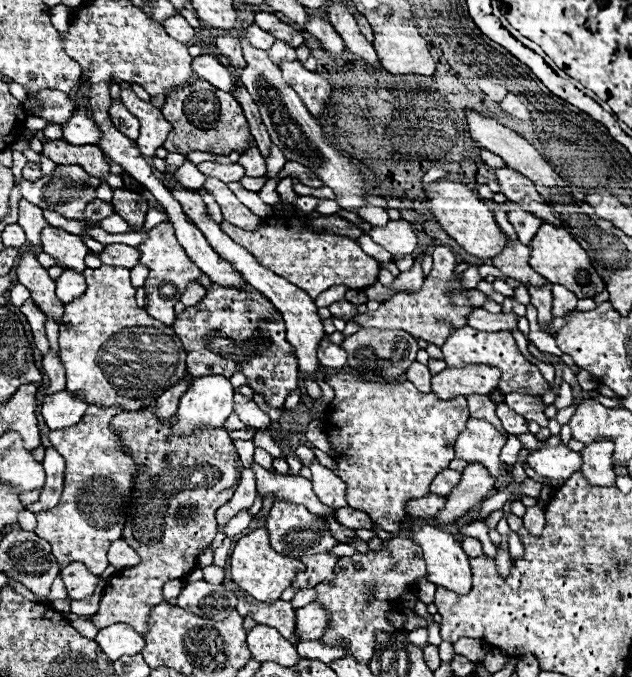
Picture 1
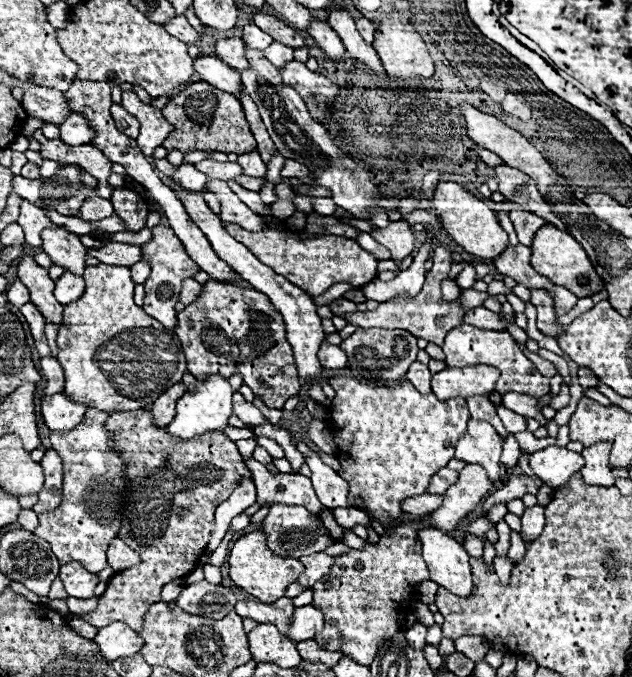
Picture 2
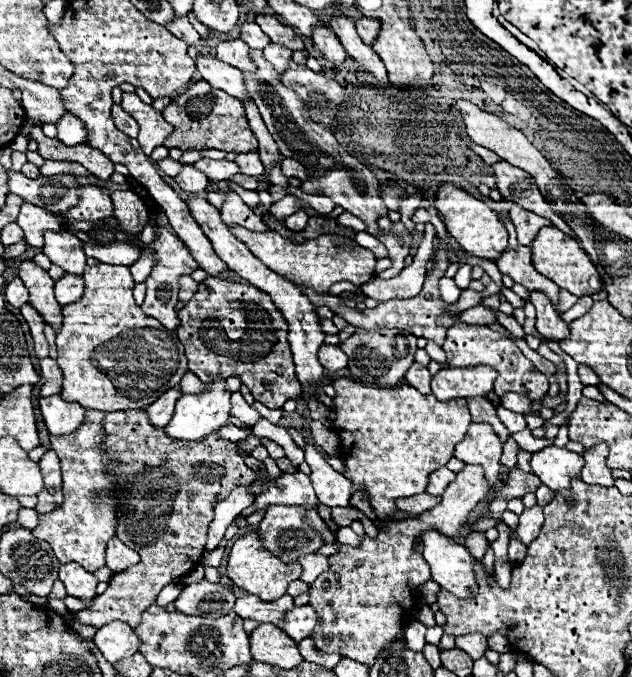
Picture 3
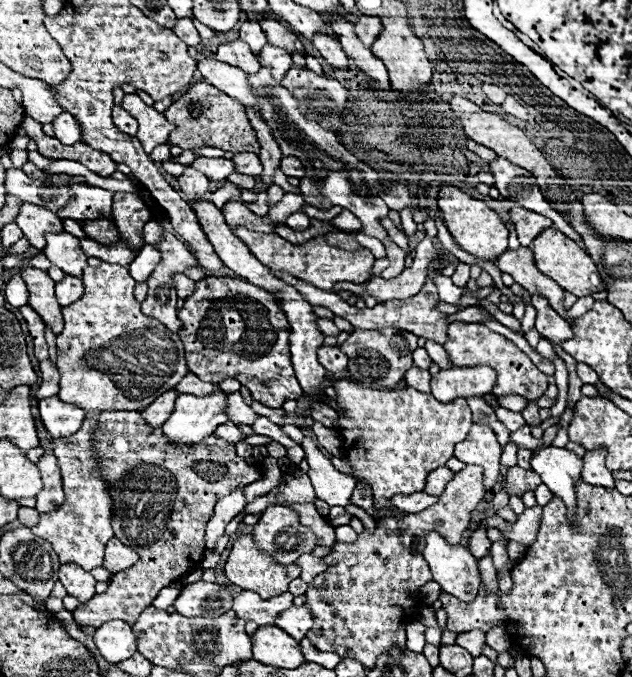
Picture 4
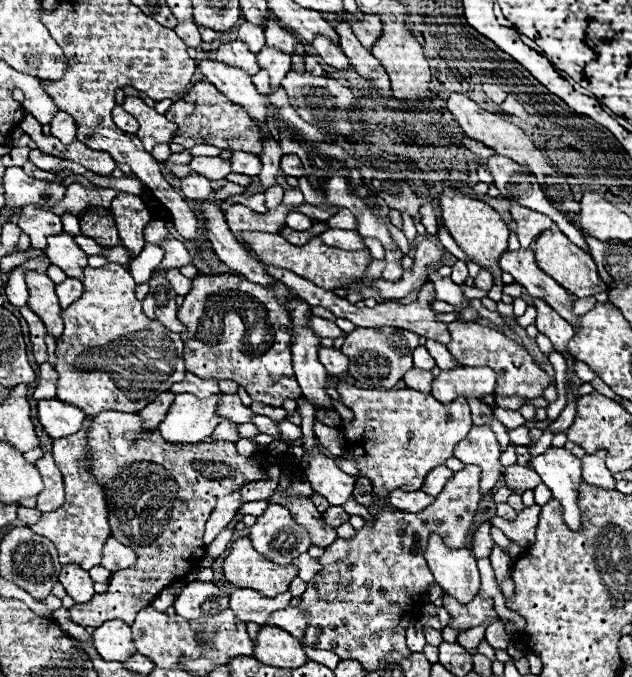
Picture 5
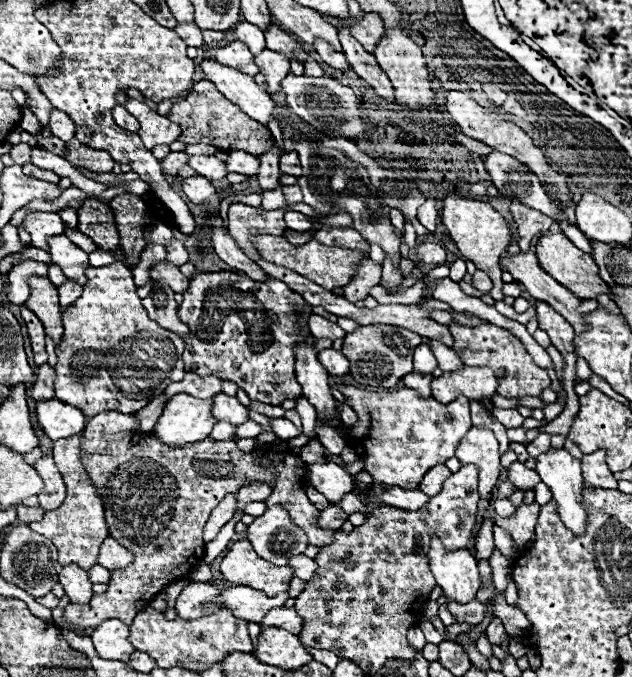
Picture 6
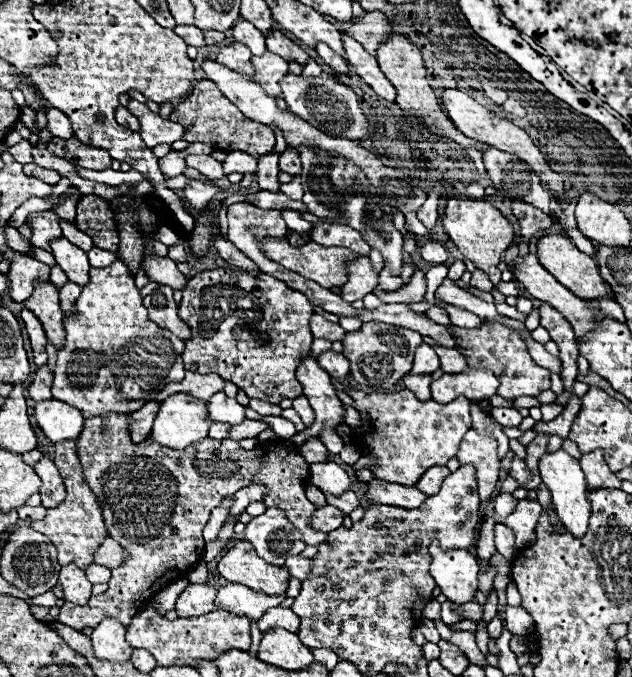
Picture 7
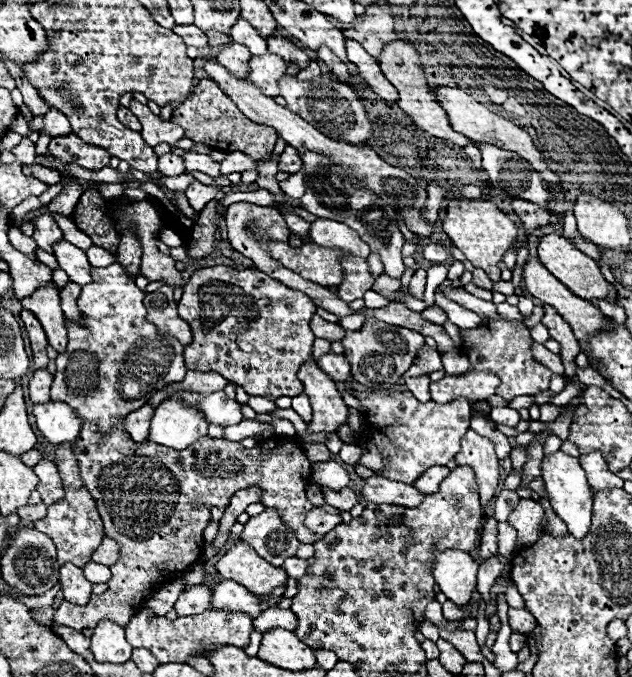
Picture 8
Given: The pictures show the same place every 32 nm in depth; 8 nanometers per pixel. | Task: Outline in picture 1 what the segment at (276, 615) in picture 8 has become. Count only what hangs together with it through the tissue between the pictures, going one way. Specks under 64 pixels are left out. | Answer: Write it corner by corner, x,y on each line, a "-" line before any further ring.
312,602
304,608
298,608
296,610
296,628
294,628
294,636
298,640
318,640
322,630
326,628
326,622
328,622
328,616
326,616
326,610

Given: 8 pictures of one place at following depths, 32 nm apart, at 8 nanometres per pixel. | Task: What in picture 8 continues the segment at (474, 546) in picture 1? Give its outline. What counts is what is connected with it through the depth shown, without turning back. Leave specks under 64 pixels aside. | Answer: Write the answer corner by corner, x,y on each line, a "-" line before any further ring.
488,518
482,528
482,542
480,542
480,558
486,560
498,552
498,520

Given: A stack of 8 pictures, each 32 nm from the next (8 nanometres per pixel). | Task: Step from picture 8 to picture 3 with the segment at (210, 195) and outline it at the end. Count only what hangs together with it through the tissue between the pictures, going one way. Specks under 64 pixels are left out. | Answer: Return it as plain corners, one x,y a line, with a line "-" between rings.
184,164
182,172
178,176
174,176
174,180
188,194
204,194
208,190
208,182
210,182
200,170
192,168
192,164

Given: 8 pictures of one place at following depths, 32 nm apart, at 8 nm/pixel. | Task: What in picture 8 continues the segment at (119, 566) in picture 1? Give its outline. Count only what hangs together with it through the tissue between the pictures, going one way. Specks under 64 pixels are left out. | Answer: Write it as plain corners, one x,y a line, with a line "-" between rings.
104,538
100,542
100,546
94,550
92,554
92,562
98,562
98,564
104,564
104,566
112,566
116,560
118,560
118,544
114,544
114,540
108,540

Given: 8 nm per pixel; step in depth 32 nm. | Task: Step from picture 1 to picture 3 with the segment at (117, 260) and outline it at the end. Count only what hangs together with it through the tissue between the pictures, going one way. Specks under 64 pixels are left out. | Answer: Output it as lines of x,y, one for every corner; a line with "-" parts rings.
112,242
108,246
102,246
102,244
84,244
84,252
86,256
92,256
92,258
98,258
100,262
104,264
118,264
118,266
130,266
138,260
140,256
140,250
138,246
132,246
128,242

